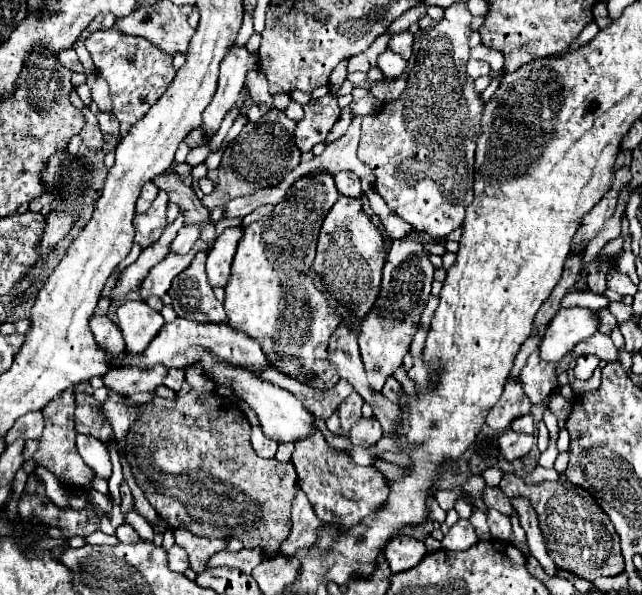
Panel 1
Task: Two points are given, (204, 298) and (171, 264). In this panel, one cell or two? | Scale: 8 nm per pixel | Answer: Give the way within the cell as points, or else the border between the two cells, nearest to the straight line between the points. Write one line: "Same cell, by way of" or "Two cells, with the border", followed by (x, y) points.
Two cells, with the border (167, 293), (172, 281), (190, 266), (190, 263), (192, 263), (194, 257), (199, 252), (206, 252), (207, 254)

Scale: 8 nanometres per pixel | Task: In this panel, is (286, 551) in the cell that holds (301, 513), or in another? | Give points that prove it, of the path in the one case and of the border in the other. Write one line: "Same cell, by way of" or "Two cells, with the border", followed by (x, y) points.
Same cell, by way of (296, 532)

